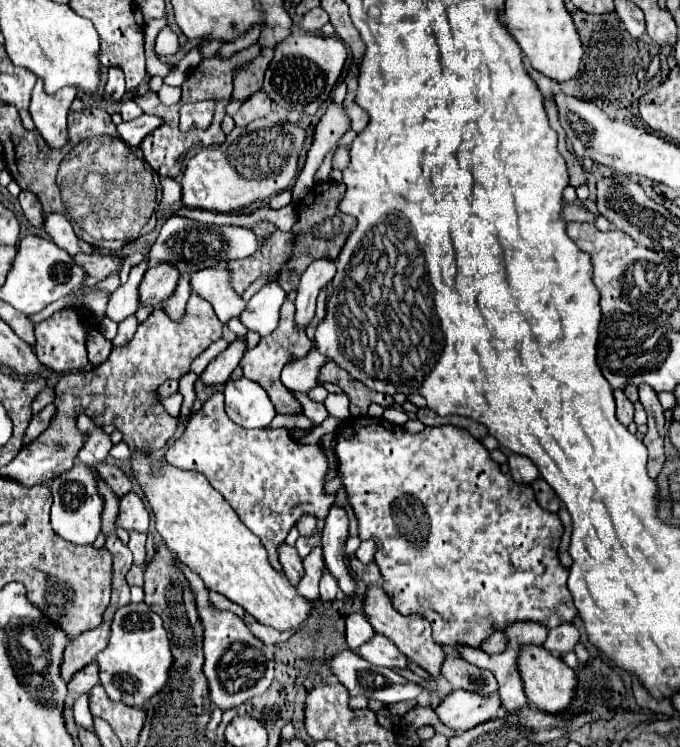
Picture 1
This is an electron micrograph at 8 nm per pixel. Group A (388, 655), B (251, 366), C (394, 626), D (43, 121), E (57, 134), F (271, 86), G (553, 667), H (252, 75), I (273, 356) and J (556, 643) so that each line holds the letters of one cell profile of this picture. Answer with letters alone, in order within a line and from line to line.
A
B I
C
D E
F
G
H
J

